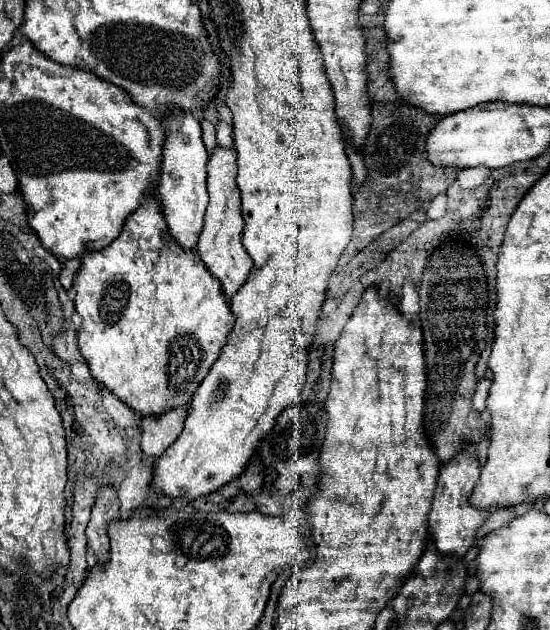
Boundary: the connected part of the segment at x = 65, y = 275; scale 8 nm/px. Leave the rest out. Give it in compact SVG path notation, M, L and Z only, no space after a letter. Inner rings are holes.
M72 258L72 260L66 260L62 264L62 272L60 272L60 278L58 280L64 286L64 290L70 290L72 288L72 280L78 274L80 266L82 266L82 260L80 258Z

